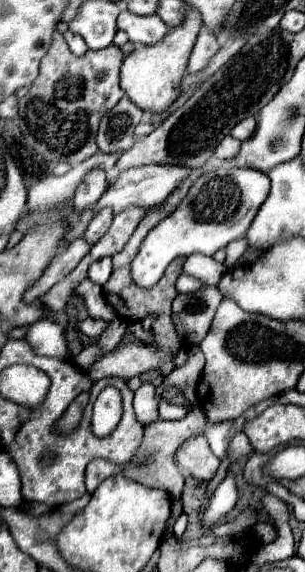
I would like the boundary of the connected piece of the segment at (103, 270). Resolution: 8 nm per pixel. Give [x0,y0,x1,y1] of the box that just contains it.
[88,257,112,285]

